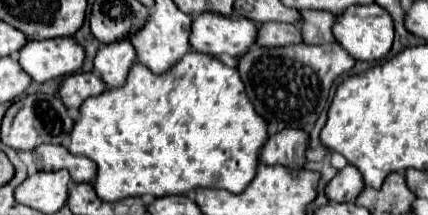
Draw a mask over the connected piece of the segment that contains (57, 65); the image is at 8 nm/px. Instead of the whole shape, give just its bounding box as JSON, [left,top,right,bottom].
[20,38,86,82]

